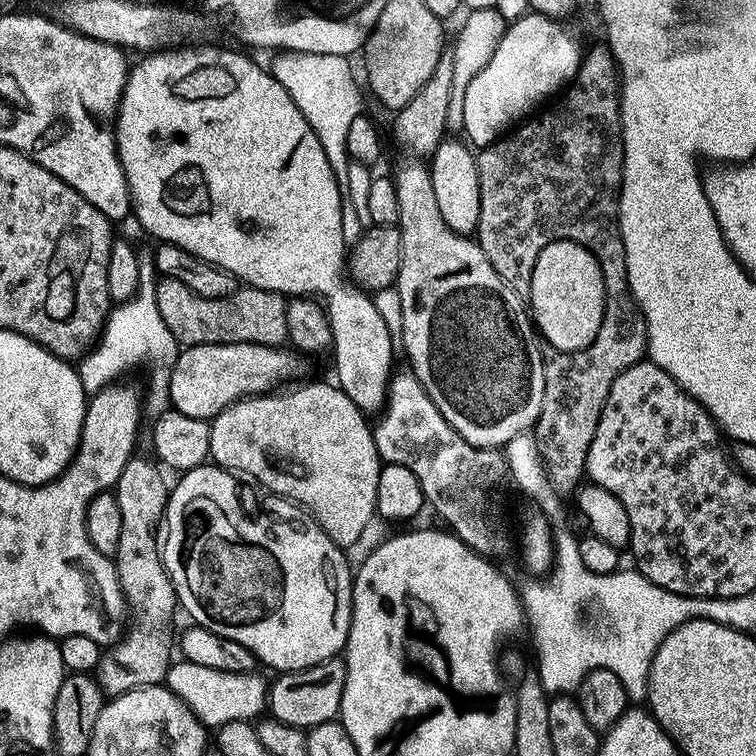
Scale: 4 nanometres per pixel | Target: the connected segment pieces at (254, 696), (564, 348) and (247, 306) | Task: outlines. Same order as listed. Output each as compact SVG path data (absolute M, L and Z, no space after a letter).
M180 658L169 667L166 677L166 686L178 698L182 698L196 717L200 719L205 729L215 730L221 728L226 722L238 722L239 720L255 721L261 715L260 711L265 711L270 700L270 684L266 679L256 676L255 671L250 672L223 672L222 670L210 670L210 666L198 666L198 662Z
M555 240L539 252L528 281L533 325L553 351L575 354L596 340L608 305L604 274L597 255L569 240Z
M160 276L156 281L156 305L158 314L162 314L162 322L166 322L168 336L176 339L180 346L194 344L267 344L280 346L288 339L286 330L286 310L288 300L279 292L271 292L265 288L251 286L237 287L235 294L224 300L211 300L196 296L190 290L190 286L182 286L169 276Z

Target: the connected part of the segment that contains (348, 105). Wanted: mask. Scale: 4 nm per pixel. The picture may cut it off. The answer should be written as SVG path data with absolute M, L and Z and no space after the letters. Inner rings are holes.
M281 51L270 63L272 76L282 82L290 94L294 106L302 110L306 122L318 134L322 150L326 150L326 162L334 170L341 197L350 194L350 163L346 150L346 134L354 123L354 118L362 115L360 108L360 88L356 85L356 76L352 73L349 57L338 54L314 54L313 52Z

